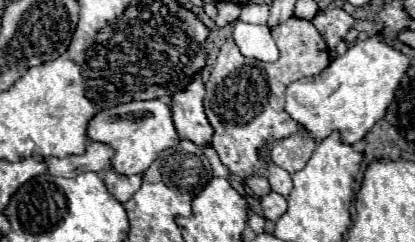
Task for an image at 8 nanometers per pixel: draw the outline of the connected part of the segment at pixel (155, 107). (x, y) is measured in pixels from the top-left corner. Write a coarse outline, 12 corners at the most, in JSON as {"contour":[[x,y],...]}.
{"contour":[[134,100],[90,118],[88,140],[110,166],[142,174],[180,142],[162,100]]}

